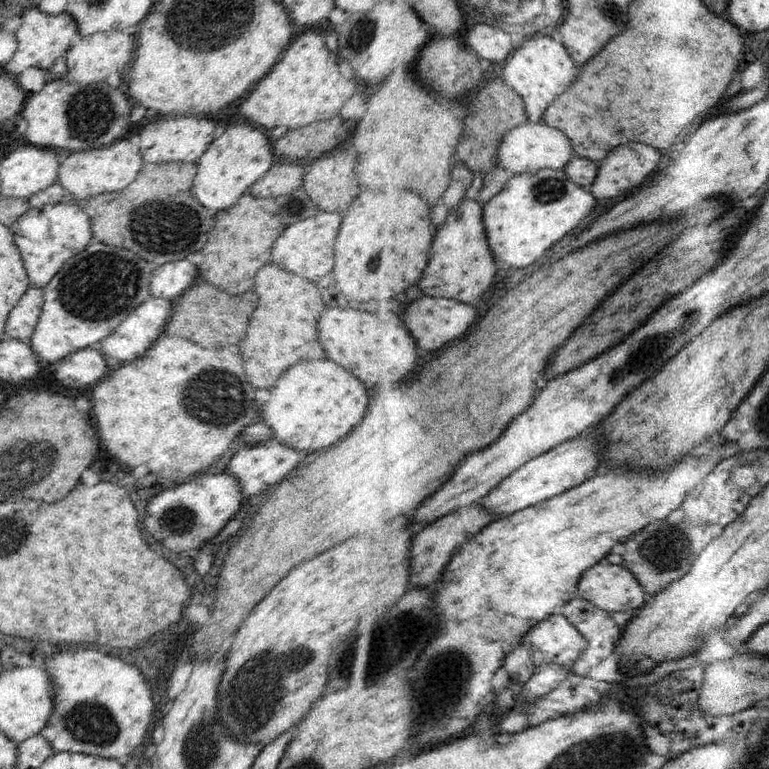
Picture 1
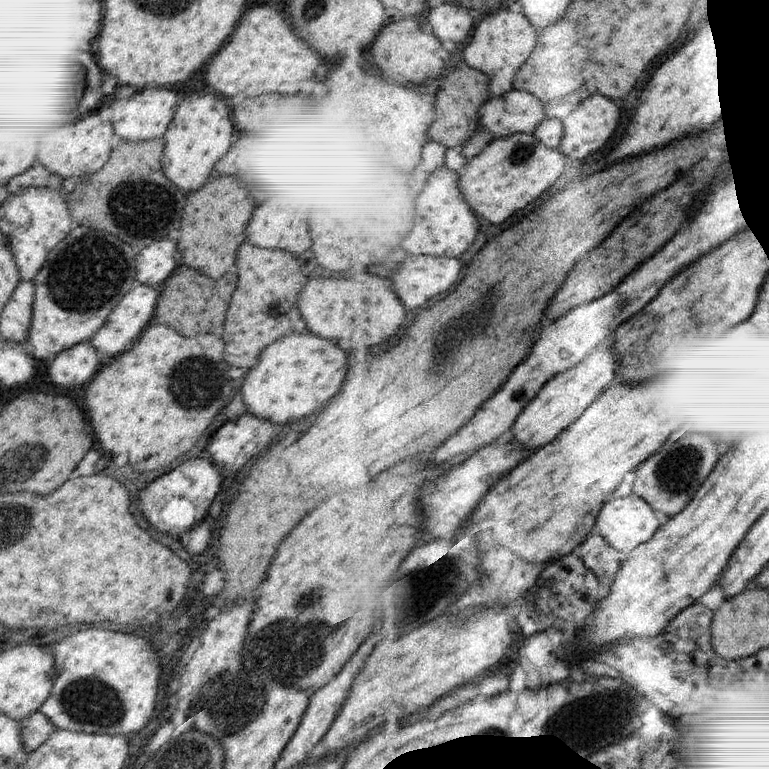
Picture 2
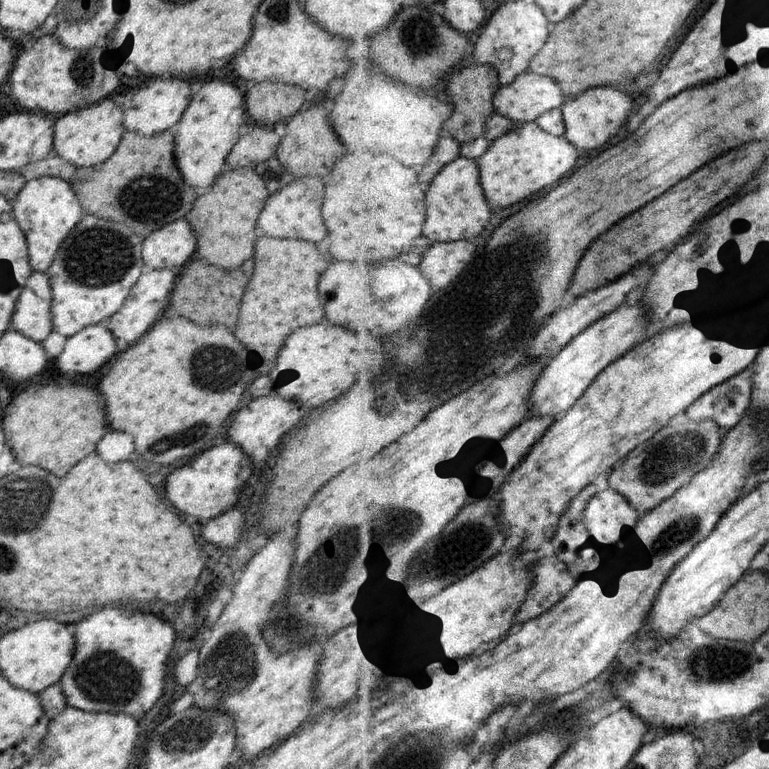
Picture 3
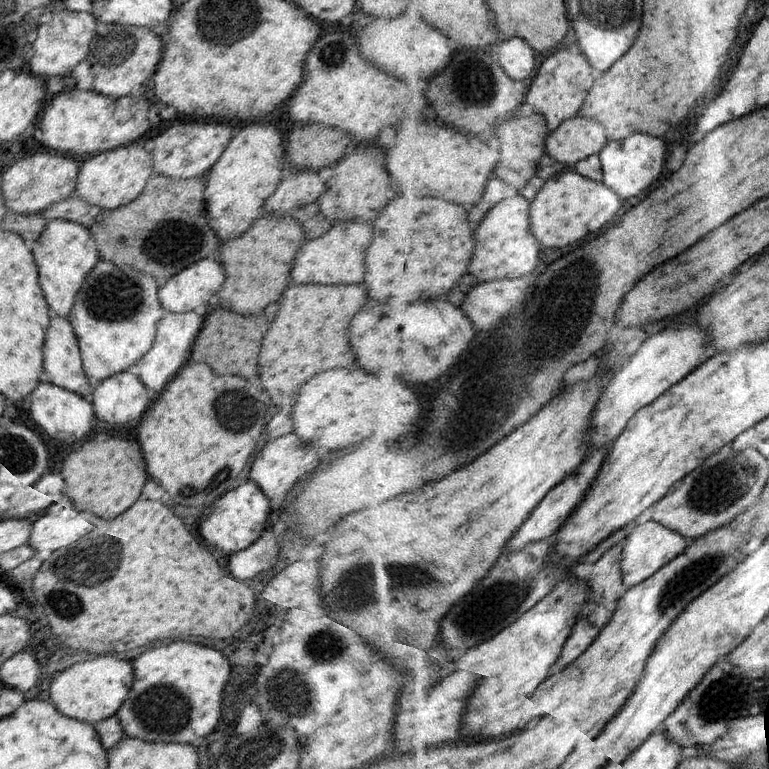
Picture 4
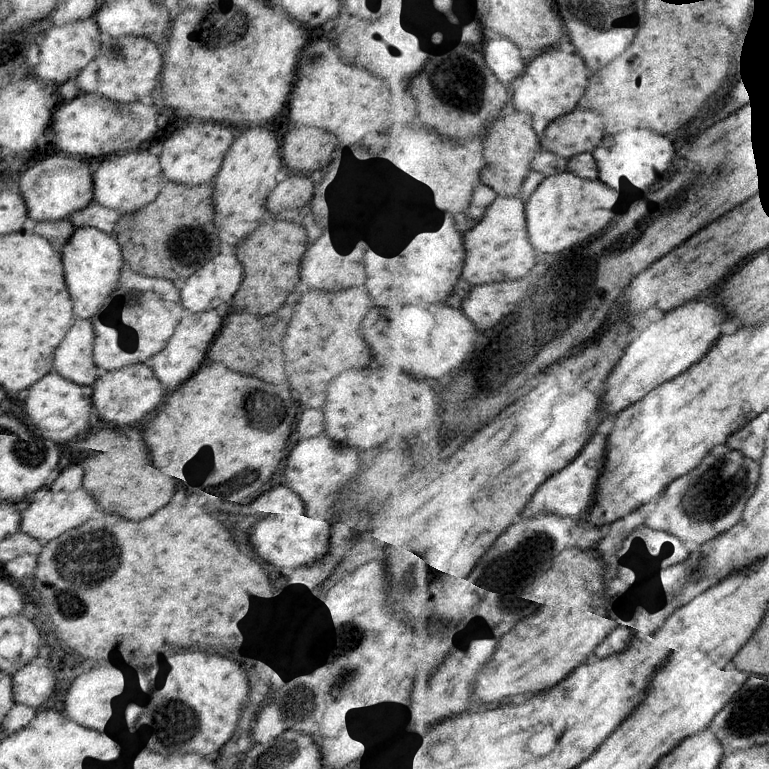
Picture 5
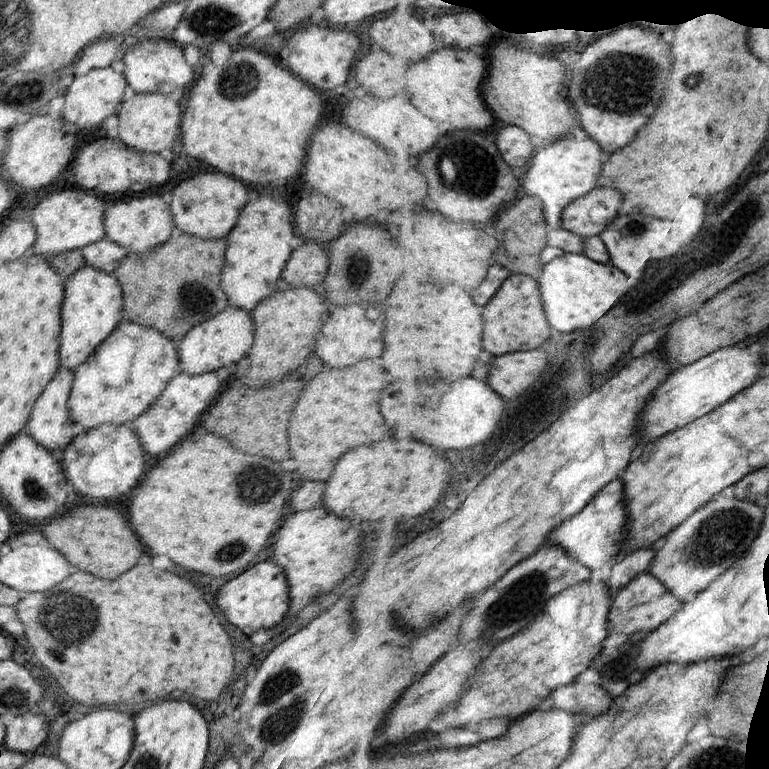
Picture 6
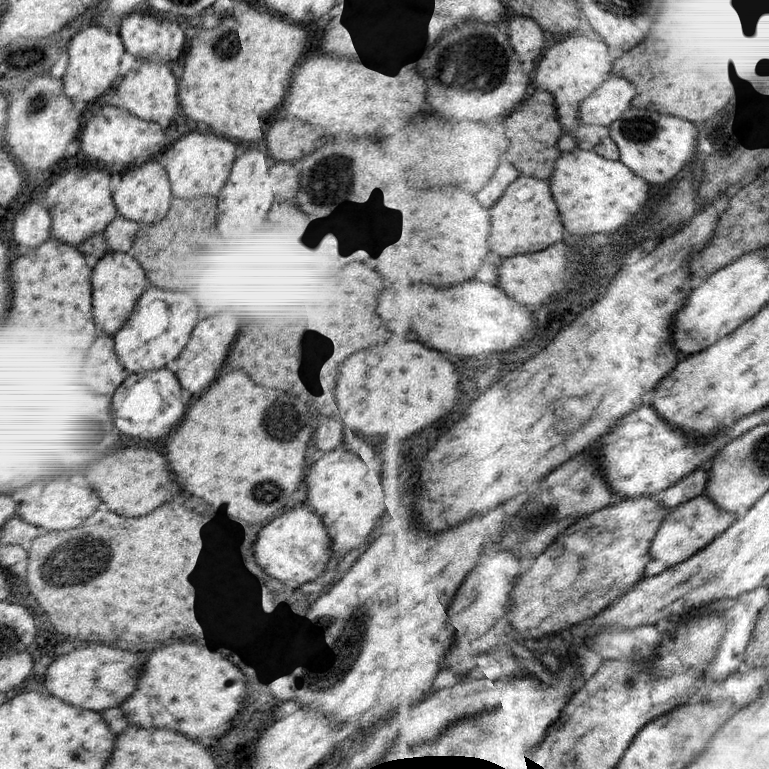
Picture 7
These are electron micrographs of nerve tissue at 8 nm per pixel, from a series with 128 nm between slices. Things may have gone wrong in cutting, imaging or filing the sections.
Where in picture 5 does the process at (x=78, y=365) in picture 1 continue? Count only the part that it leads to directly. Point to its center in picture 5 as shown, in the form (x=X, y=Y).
(x=126, y=396)

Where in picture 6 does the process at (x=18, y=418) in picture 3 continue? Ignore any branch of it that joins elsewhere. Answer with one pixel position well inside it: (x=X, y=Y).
(x=100, y=542)

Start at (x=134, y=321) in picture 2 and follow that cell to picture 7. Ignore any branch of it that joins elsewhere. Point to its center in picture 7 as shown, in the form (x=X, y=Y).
(x=206, y=355)

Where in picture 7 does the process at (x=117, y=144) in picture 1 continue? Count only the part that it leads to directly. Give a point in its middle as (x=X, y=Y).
(x=145, y=196)

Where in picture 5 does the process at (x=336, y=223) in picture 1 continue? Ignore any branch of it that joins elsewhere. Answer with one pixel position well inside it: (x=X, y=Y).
(x=335, y=262)

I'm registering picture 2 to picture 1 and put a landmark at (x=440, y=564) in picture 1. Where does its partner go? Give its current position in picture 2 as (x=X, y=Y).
(x=435, y=524)

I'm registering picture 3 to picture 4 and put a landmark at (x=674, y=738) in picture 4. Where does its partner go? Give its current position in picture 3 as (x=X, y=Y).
(x=650, y=702)

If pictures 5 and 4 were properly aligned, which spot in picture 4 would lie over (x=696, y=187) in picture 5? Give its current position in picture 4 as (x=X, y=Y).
(x=695, y=194)

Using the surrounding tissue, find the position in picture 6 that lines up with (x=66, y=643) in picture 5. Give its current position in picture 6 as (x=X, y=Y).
(x=54, y=687)

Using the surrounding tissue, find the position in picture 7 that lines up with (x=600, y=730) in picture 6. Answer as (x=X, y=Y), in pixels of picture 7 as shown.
(x=628, y=663)

